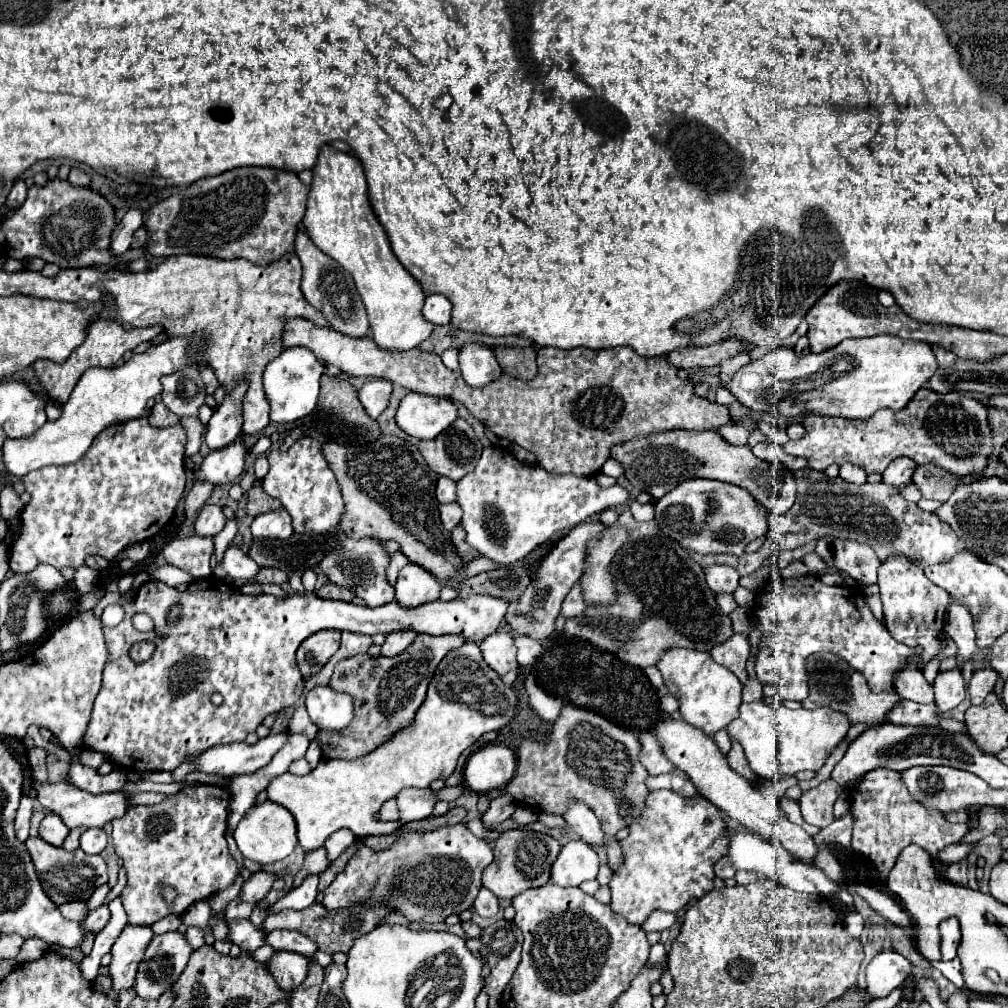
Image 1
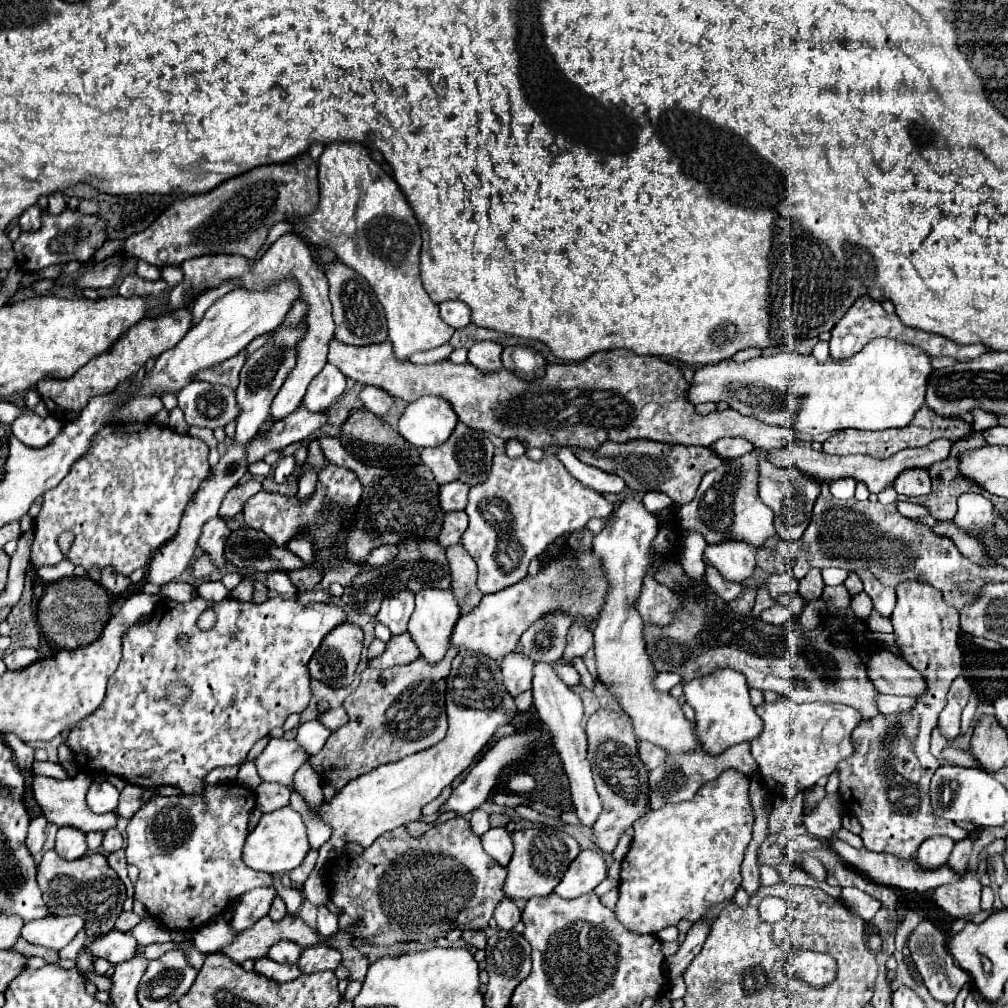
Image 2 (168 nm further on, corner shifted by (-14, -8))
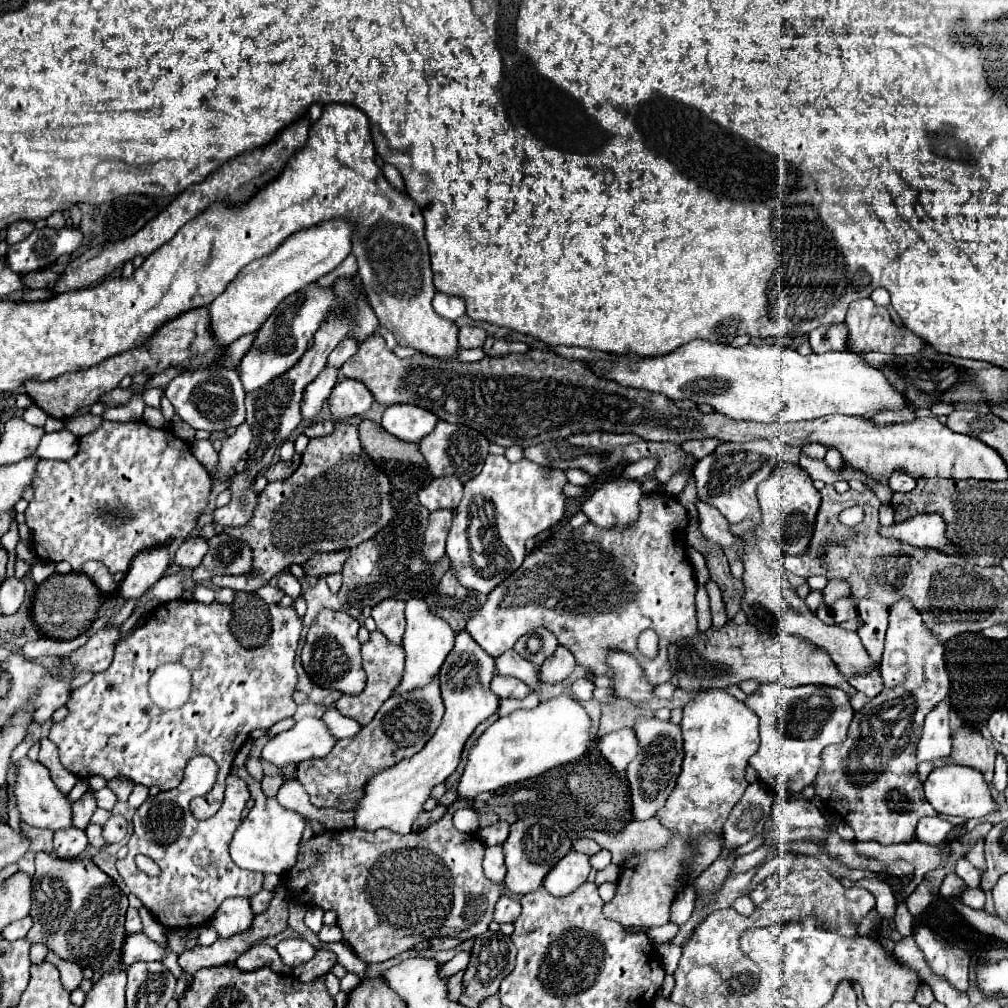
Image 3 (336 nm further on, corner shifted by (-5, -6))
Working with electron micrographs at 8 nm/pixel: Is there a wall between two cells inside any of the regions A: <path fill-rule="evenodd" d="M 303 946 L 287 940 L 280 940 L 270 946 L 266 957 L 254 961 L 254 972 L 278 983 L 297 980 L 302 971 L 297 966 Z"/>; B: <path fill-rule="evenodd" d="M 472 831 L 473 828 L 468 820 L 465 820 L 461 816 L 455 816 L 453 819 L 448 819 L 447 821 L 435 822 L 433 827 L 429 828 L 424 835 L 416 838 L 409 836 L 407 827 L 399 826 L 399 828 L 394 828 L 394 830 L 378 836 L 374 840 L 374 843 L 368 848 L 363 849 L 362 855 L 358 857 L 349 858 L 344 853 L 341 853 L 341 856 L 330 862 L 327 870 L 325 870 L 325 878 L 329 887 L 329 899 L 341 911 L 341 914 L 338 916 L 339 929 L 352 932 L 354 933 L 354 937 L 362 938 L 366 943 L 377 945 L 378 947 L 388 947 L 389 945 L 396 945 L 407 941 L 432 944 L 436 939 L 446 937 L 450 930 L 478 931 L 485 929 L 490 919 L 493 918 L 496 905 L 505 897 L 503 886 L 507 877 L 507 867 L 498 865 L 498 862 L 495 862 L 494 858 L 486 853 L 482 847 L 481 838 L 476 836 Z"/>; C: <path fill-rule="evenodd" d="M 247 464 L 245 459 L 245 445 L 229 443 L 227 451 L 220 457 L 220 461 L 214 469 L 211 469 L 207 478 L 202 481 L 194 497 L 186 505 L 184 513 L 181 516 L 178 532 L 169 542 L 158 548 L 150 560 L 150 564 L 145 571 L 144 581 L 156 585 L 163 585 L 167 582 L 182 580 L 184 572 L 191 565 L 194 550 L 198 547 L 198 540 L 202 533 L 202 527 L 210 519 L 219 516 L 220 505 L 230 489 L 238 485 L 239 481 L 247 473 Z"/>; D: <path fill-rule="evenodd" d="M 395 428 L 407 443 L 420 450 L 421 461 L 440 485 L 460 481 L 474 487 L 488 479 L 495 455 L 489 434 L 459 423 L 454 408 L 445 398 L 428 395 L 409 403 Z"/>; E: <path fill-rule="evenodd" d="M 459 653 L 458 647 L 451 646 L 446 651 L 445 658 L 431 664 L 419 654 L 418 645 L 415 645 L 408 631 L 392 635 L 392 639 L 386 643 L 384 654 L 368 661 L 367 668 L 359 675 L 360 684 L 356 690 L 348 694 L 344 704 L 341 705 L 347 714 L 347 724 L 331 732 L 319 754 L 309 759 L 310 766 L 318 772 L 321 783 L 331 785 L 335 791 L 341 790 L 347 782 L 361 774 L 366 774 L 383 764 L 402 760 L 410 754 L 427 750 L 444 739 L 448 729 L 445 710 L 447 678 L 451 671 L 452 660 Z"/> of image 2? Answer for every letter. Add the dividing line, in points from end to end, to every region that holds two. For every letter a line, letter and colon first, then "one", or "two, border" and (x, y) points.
A: two, border (266, 957), (270, 957), (282, 964), (296, 965)
B: one
C: one
D: two, border (459, 423), (442, 443), (437, 446), (423, 447), (420, 450)
E: two, border (420, 656), (408, 663), (396, 664), (390, 667), (377, 668), (368, 665)

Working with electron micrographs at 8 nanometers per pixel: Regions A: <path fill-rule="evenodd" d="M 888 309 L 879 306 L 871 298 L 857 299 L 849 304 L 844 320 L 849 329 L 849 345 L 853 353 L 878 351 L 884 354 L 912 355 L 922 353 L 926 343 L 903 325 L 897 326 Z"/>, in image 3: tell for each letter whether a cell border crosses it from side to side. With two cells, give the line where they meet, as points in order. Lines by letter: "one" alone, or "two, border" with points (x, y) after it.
A: one

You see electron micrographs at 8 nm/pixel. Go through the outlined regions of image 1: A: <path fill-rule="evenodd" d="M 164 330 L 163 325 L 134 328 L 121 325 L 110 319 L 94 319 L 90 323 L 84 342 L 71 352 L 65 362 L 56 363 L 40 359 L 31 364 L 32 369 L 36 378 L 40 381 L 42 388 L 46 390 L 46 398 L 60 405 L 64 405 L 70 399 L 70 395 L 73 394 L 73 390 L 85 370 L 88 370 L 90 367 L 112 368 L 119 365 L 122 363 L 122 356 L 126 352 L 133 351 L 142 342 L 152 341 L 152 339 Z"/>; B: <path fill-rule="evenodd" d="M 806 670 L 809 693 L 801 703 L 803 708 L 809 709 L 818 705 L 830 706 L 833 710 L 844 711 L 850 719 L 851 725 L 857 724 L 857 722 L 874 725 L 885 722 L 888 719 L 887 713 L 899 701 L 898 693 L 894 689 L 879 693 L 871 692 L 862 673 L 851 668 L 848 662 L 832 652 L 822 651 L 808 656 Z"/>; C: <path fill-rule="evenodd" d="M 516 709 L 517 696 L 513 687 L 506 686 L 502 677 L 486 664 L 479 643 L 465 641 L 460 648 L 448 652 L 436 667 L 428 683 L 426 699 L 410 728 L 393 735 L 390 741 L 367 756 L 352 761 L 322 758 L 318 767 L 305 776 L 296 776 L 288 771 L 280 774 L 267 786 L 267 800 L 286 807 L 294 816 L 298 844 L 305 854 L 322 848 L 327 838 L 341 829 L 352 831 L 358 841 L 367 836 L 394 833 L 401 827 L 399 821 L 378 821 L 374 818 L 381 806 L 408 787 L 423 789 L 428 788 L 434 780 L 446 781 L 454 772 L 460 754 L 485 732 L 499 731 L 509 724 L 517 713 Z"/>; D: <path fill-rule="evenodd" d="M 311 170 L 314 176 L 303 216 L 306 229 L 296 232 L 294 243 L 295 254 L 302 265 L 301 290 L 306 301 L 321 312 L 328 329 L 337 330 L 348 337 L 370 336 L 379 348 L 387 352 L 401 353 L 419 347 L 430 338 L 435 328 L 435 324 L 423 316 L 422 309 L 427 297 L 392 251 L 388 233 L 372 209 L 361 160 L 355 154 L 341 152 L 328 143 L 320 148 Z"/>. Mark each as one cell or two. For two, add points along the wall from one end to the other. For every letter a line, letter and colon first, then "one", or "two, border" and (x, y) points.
A: one
B: one
C: one
D: two, border (305, 230), (311, 241), (335, 259), (352, 277), (357, 293), (365, 307), (370, 335)

